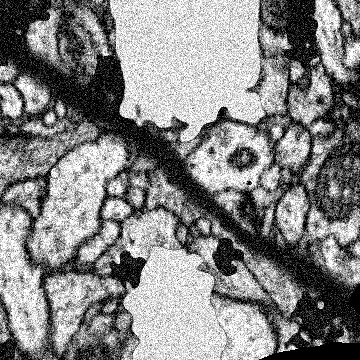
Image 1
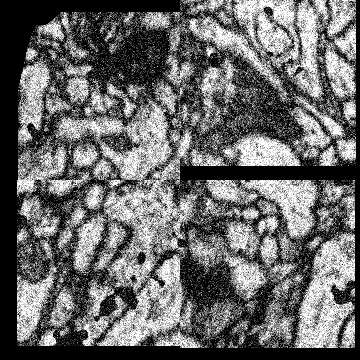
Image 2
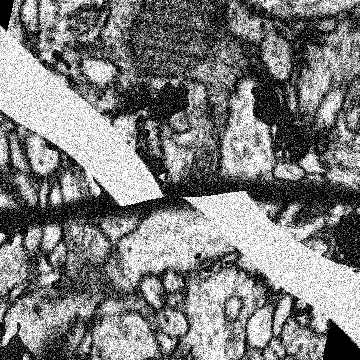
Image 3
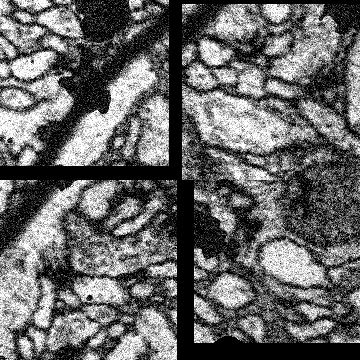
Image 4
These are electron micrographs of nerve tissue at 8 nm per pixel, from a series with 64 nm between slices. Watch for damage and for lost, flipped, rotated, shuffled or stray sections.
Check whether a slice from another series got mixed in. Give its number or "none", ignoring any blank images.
none

